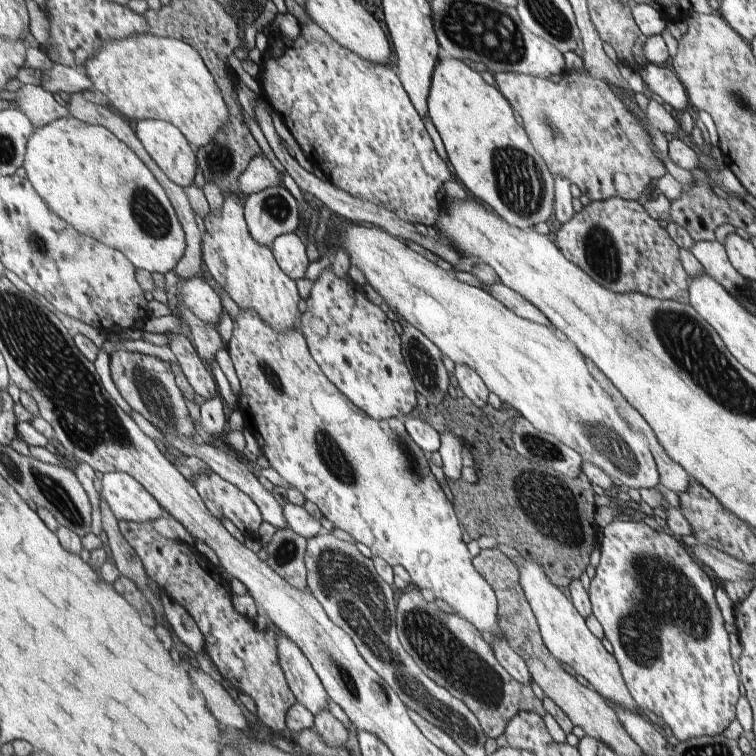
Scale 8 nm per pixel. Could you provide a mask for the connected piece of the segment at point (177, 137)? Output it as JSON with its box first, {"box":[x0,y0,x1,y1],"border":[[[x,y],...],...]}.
{"box":[133,119,196,186],"border":[[[143,119],[133,129],[150,158],[174,184],[192,186],[196,156],[178,127],[159,119]]]}

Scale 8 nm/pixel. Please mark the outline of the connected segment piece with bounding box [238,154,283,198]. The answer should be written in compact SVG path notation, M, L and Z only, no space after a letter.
M260 154L248 162L246 170L238 176L238 190L242 198L245 198L270 186L278 186L281 181L283 178L280 172L274 168L266 156Z

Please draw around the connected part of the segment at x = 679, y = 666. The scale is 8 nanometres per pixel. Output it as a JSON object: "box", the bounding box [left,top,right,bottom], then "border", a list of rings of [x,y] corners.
{"box":[588,520,740,741],"border":[[[612,520],[600,530],[600,564],[588,590],[593,616],[612,645],[627,689],[643,715],[662,717],[680,741],[722,735],[736,718],[740,682],[730,656],[728,632],[714,600],[708,574],[682,548],[679,538],[657,532],[645,522]]]}

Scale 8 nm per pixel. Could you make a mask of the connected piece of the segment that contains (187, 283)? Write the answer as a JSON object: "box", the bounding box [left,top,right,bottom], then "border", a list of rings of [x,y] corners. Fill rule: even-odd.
{"box":[180,276,222,326],"border":[[[192,276],[180,284],[180,294],[184,306],[199,320],[217,326],[222,314],[222,304],[218,294],[198,276]]]}

